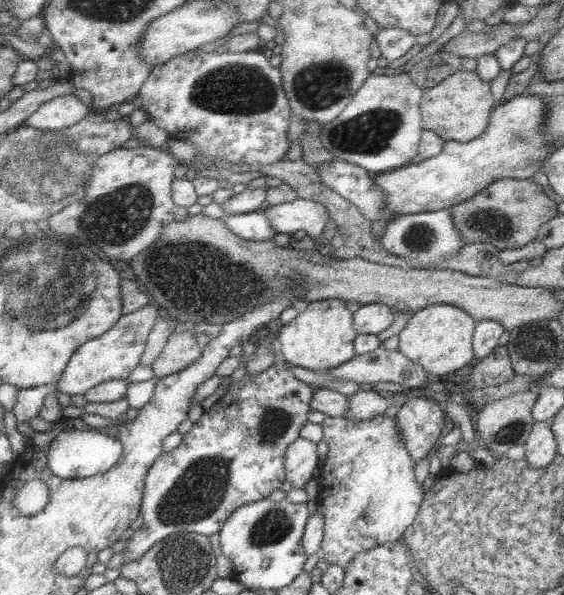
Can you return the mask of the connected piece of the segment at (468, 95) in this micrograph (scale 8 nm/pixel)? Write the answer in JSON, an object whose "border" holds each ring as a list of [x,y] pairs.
{"border":[[[460,70],[445,77],[434,87],[423,90],[419,103],[421,126],[436,133],[440,139],[466,143],[476,139],[489,122],[489,115],[496,102],[490,93],[489,81],[484,81],[476,72]]]}

